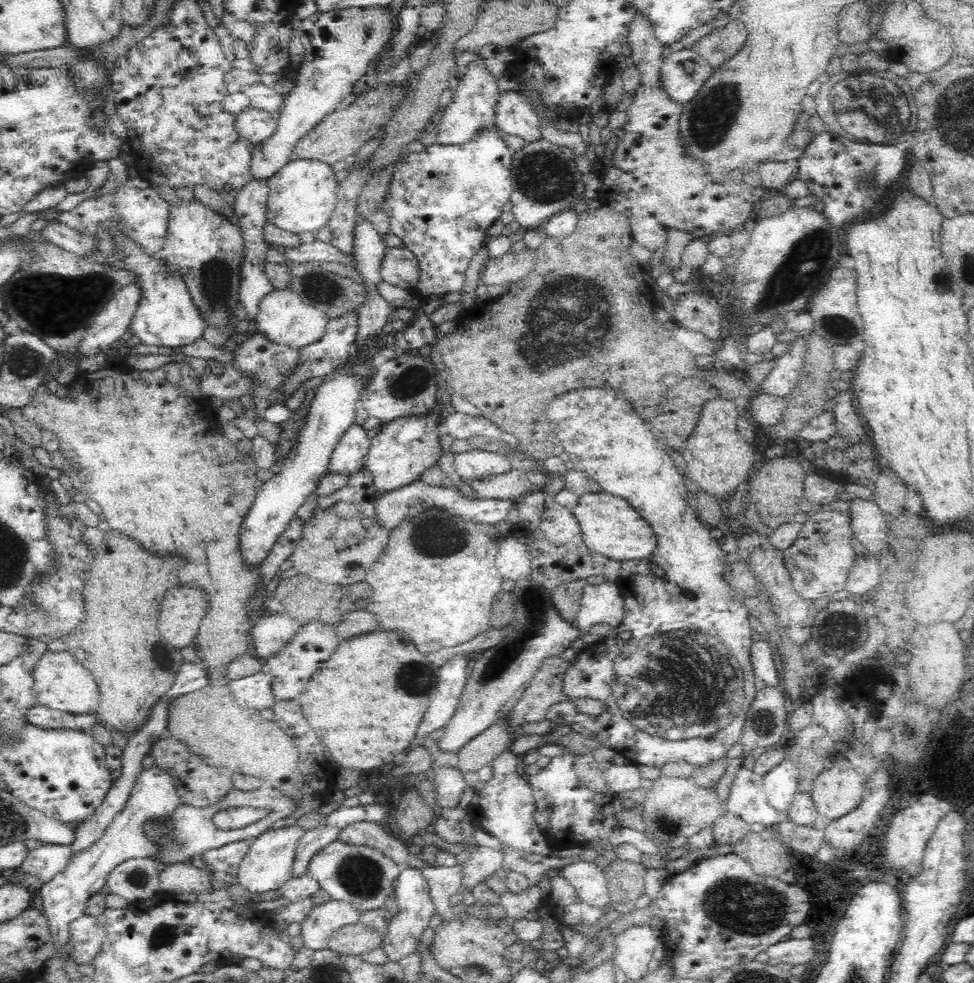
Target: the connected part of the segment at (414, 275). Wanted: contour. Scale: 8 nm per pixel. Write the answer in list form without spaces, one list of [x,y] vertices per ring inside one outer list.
[[[388,247],[382,260],[382,280],[411,291],[419,277],[418,261],[414,254],[404,247]]]

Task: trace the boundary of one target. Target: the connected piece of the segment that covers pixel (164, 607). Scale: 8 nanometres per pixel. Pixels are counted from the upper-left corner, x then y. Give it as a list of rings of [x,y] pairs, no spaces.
[[[178,586],[178,588],[168,590],[162,600],[157,623],[157,630],[165,645],[172,644],[172,647],[179,650],[194,644],[193,641],[198,635],[200,624],[208,608],[209,598],[202,590],[188,588],[188,586]]]

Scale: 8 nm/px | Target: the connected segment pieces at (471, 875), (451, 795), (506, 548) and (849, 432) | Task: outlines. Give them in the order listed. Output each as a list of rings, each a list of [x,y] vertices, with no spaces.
[[[477,845],[460,868],[462,890],[471,890],[480,883],[484,883],[487,876],[501,870],[504,859],[505,854],[500,850]]]
[[[437,766],[432,769],[435,782],[433,796],[442,805],[442,808],[462,806],[458,801],[462,792],[468,786],[464,781],[464,773],[459,768],[448,766]]]
[[[516,536],[503,537],[496,554],[495,566],[507,581],[527,578],[532,573],[532,562],[525,549],[525,544]]]
[[[852,389],[839,392],[833,401],[832,410],[836,419],[836,432],[850,445],[860,443],[864,436],[864,424],[856,412],[854,401]]]

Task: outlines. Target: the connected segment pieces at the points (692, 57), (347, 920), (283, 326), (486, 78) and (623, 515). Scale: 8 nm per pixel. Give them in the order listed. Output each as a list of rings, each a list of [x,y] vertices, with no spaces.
[[[682,49],[669,54],[661,68],[662,89],[676,103],[693,101],[713,73],[709,61],[691,49]]]
[[[331,899],[315,905],[300,922],[303,946],[312,950],[328,950],[329,935],[344,925],[356,924],[361,913],[346,901]]]
[[[274,289],[260,300],[254,321],[257,330],[266,335],[270,341],[301,349],[308,344],[314,344],[324,336],[329,320],[324,311],[306,304],[296,292],[289,289]]]
[[[484,58],[468,64],[466,72],[460,76],[453,100],[437,125],[436,145],[464,145],[471,142],[483,129],[492,129],[495,126],[496,106],[501,92],[497,86],[498,80],[486,69],[483,61]]]
[[[605,492],[582,494],[572,514],[576,517],[582,538],[588,549],[608,557],[609,560],[636,561],[652,556],[657,546],[654,529],[626,499]]]

